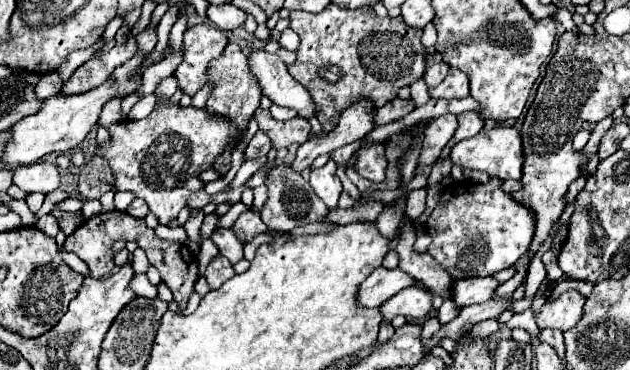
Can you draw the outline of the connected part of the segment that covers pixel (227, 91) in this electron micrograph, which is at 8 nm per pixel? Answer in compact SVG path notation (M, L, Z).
M229 44L225 46L223 54L215 60L209 62L207 66L207 84L213 86L213 92L205 104L207 112L209 114L215 114L215 116L223 116L223 118L229 118L231 124L235 124L239 128L239 134L235 136L235 142L231 142L231 146L225 150L223 156L219 156L215 160L215 170L219 172L219 176L223 178L229 168L231 168L231 152L237 148L237 144L241 142L241 134L247 130L247 122L251 120L251 116L255 114L255 110L259 108L259 100L261 100L261 88L257 84L257 80L251 76L249 72L249 66L247 66L247 56L241 52L241 48L237 44Z

